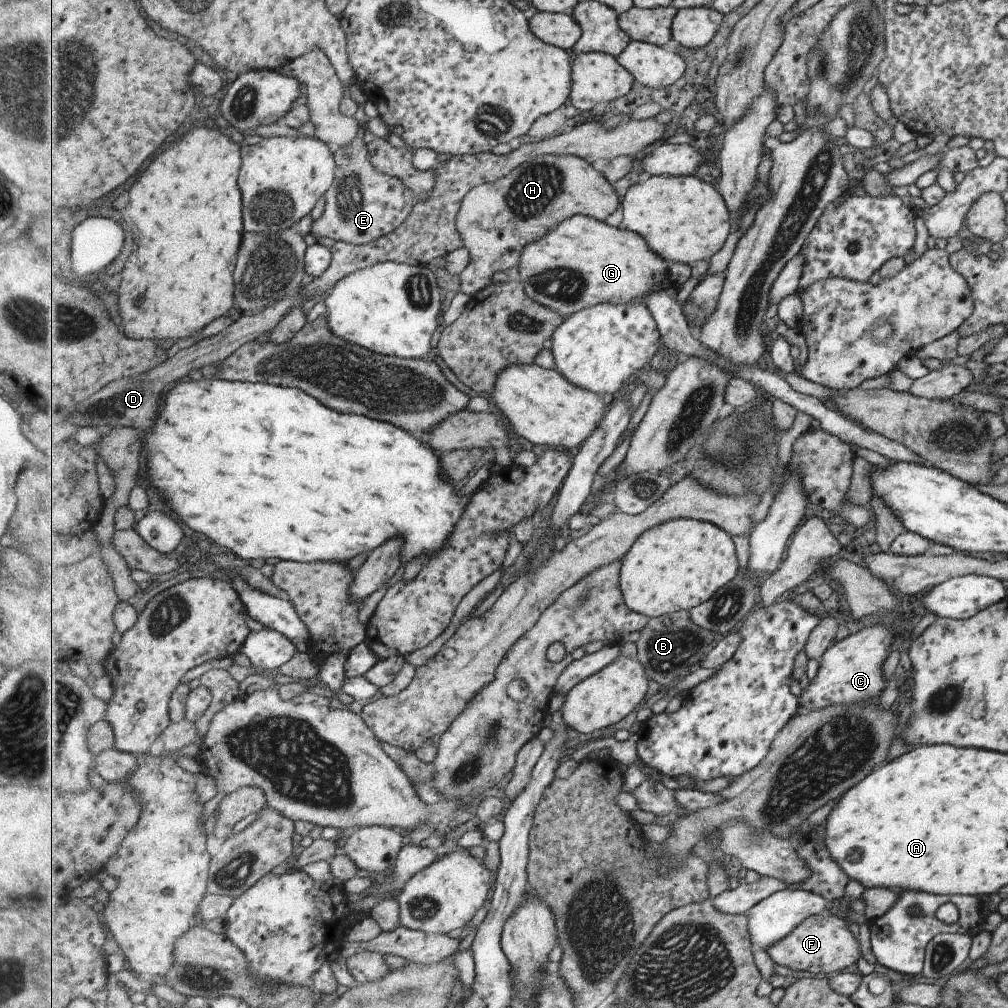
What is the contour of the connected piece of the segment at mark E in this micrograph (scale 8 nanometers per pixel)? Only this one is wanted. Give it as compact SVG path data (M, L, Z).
M357 138L345 148L336 148L336 181L325 194L325 209L322 216L310 228L310 234L364 245L382 236L391 234L412 213L417 197L401 182L400 178L388 175L373 166L368 154L368 144Z

